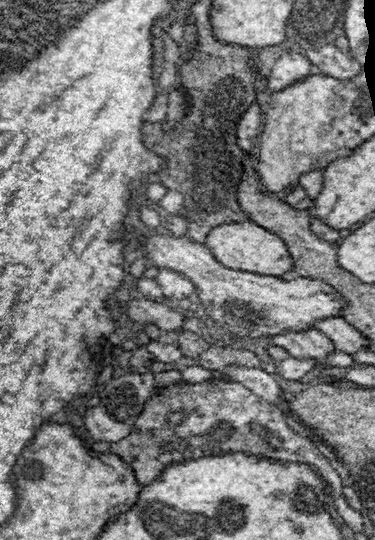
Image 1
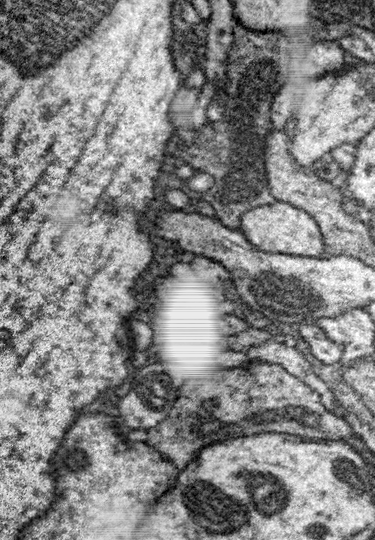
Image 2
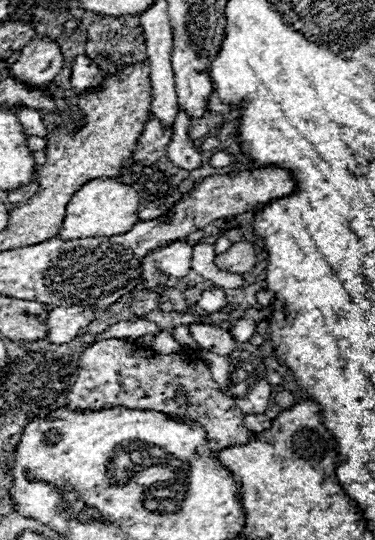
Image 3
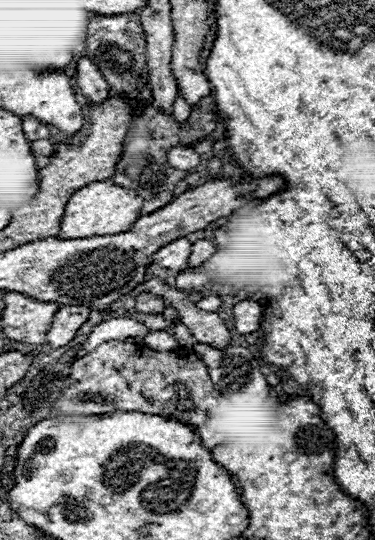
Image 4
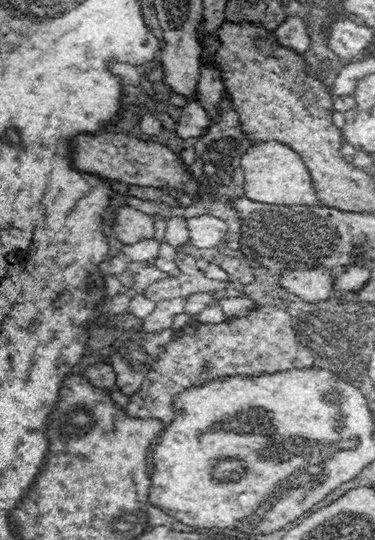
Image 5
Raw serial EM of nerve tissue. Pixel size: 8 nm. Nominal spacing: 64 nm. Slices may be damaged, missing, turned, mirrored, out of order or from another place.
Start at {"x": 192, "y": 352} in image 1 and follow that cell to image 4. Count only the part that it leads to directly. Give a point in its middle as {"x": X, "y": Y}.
{"x": 147, "y": 303}

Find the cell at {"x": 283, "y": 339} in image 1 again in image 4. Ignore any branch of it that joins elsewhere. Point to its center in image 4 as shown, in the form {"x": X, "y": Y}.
{"x": 24, "y": 320}

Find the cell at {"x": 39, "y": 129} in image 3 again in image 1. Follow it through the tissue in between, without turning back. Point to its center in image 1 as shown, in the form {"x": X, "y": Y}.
{"x": 313, "y": 183}

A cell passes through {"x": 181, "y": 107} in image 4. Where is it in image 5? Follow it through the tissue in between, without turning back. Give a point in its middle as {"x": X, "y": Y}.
{"x": 194, "y": 122}

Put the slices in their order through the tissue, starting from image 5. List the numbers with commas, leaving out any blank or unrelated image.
5, 3, 4, 2, 1

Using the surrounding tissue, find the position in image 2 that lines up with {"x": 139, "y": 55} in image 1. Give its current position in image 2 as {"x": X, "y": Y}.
{"x": 168, "y": 40}

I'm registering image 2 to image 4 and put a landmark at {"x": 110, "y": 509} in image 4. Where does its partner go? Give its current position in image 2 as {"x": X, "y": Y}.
{"x": 278, "y": 528}

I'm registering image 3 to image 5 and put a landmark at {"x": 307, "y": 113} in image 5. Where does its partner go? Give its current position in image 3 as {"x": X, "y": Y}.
{"x": 68, "y": 148}

